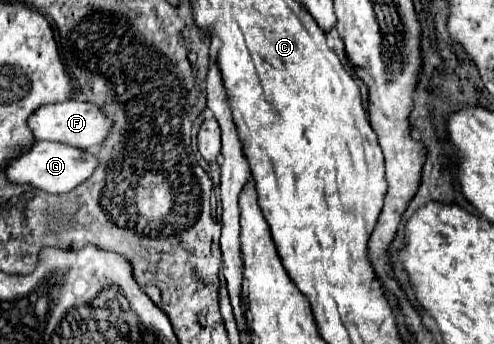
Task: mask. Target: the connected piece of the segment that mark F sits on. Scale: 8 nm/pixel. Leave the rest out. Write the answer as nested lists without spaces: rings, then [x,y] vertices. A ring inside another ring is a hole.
[[[66,100],[62,104],[42,106],[40,110],[36,110],[28,118],[28,124],[30,124],[30,128],[38,140],[64,142],[64,144],[70,144],[76,148],[98,148],[98,146],[102,146],[102,142],[110,134],[110,126],[112,126],[112,122],[104,114],[104,110],[100,110],[92,102],[78,102],[78,100]]]

